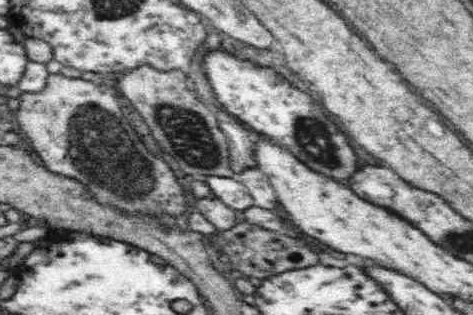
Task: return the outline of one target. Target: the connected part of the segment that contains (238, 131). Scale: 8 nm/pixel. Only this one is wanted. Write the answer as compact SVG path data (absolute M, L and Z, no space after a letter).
M216 109L216 121L230 143L230 167L232 167L232 171L238 175L242 169L254 167L256 157L254 157L252 133L248 133L236 117L232 117L230 113L218 111L218 109Z

